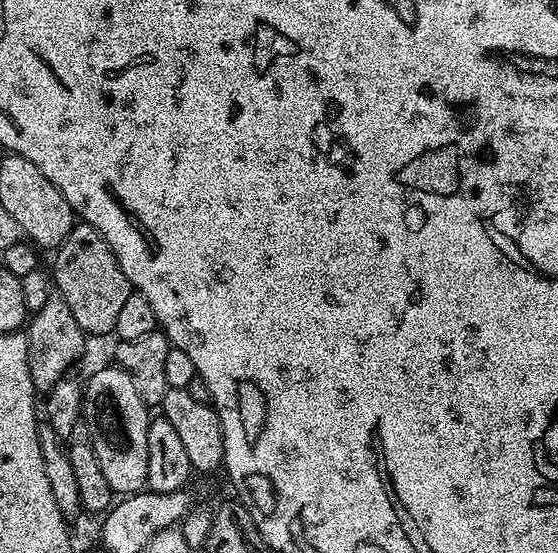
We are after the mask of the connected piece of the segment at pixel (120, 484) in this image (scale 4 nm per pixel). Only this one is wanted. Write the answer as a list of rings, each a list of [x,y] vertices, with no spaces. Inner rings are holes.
[[[107,364],[107,369],[98,369],[87,380],[82,395],[82,417],[100,463],[104,479],[115,495],[141,493],[147,488],[148,479],[148,427],[152,420],[151,406],[140,399],[132,375],[119,369],[117,365]]]

